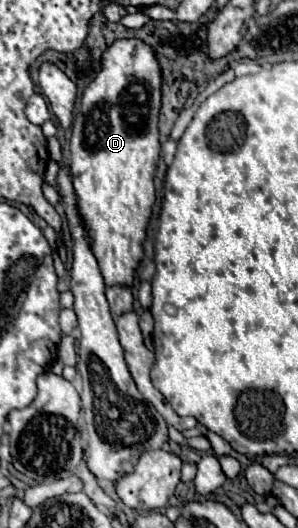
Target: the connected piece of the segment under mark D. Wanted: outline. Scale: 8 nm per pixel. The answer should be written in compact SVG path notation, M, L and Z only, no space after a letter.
M121 38L117 42L113 42L111 46L105 48L105 54L101 56L101 70L97 72L95 80L85 88L83 98L81 98L81 110L75 116L73 122L73 136L71 136L71 174L73 174L73 186L75 186L75 194L77 194L77 202L79 202L79 212L83 222L89 226L89 238L91 238L91 248L93 254L99 262L101 274L105 278L105 284L133 284L133 274L137 270L137 262L143 256L143 238L145 238L145 228L147 222L151 218L151 208L155 204L155 186L153 186L153 174L155 174L155 164L159 160L159 110L161 110L161 64L157 60L155 50L149 50L149 46L145 46L145 42L141 42L139 38Z

